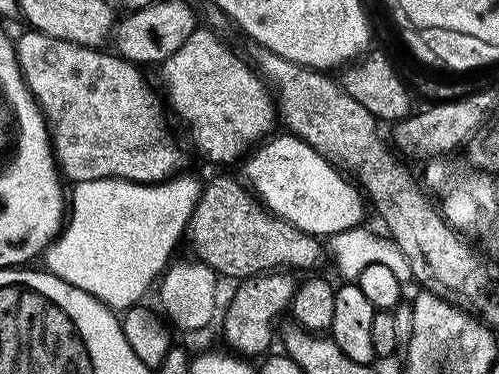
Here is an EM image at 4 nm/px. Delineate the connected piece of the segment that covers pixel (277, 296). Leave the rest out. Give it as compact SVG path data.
M285 269L272 270L264 274L241 279L222 317L222 332L227 344L234 348L237 355L250 358L252 354L265 355L271 349L270 341L274 338L274 325L281 314L285 315L294 299L296 278Z

